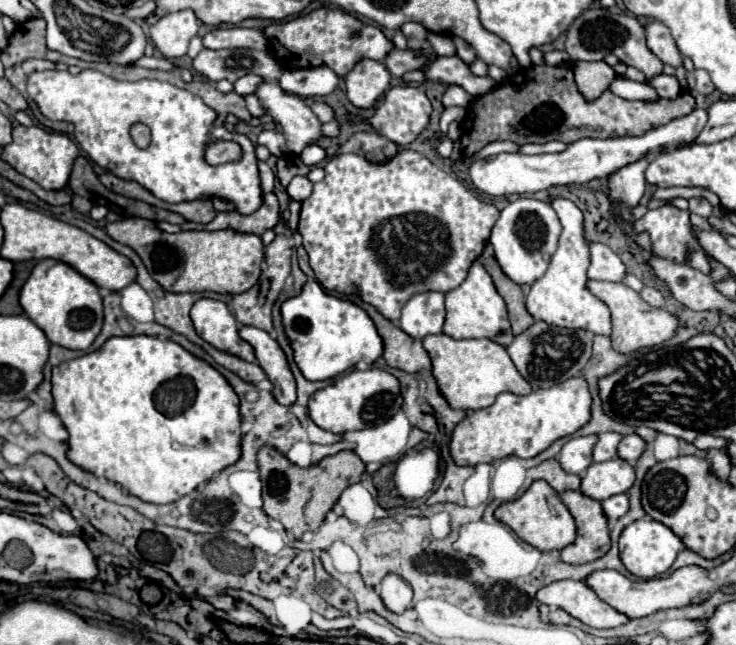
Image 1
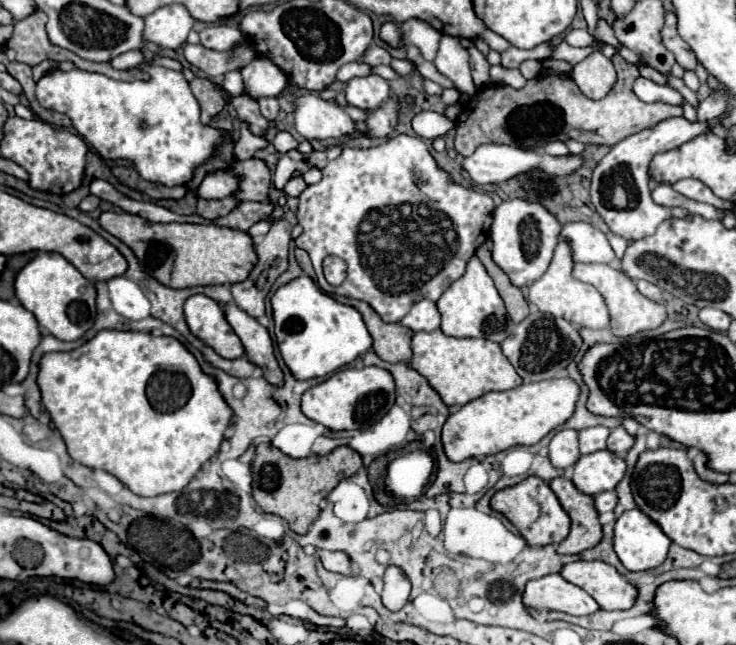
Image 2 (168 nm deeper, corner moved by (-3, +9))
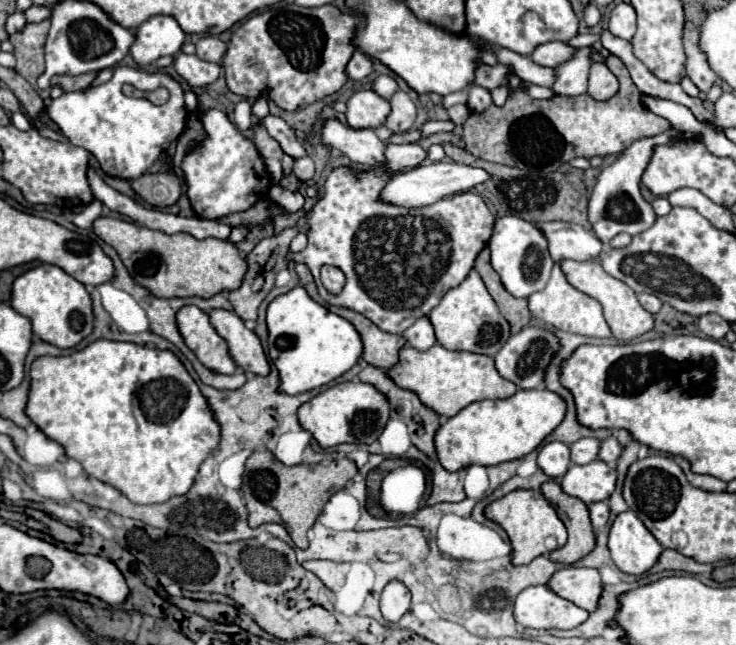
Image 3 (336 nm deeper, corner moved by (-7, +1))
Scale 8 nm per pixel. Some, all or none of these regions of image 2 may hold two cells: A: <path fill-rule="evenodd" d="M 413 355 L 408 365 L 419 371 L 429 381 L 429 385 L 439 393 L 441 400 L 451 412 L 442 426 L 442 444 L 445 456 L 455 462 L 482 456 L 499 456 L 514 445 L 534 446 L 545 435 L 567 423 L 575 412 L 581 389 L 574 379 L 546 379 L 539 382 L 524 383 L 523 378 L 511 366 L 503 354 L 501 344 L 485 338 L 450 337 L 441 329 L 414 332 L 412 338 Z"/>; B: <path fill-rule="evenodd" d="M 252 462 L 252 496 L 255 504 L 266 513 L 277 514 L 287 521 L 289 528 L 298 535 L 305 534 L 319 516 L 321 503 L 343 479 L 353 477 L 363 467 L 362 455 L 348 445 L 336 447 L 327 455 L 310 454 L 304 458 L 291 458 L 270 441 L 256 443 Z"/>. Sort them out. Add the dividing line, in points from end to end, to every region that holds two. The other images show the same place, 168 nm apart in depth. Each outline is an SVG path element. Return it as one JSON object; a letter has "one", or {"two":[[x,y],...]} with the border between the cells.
{"A":{"two":[[523,383],[507,390],[485,392],[477,398],[451,409]]},"B":"one"}

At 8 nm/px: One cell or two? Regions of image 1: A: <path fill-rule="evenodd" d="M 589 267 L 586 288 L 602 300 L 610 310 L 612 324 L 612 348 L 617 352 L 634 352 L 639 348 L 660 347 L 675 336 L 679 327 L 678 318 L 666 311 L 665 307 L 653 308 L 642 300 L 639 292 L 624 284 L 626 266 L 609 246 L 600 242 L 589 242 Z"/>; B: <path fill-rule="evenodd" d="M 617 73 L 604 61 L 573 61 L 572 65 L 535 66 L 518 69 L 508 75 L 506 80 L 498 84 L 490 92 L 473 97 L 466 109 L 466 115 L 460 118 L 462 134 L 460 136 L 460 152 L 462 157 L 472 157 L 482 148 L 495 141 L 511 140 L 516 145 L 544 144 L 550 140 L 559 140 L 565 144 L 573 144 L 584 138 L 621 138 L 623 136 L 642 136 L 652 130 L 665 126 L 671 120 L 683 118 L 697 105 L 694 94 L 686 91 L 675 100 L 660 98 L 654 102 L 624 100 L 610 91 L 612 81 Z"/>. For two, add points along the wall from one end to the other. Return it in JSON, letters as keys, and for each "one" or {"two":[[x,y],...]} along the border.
{"A":{"two":[[589,279],[606,280],[622,281]]},"B":{"two":[[572,65],[573,82],[581,95],[588,101],[593,101],[606,89],[609,89]]}}

